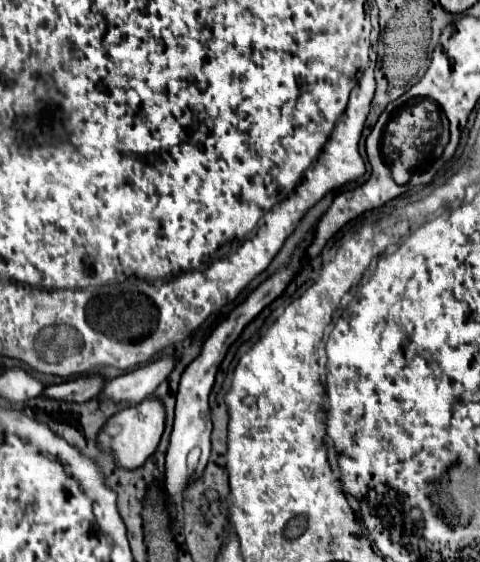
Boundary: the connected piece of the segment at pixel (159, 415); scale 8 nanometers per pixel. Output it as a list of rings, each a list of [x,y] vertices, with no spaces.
[[[153,395],[109,417],[99,433],[99,445],[115,453],[119,467],[135,469],[135,467],[141,467],[147,461],[147,457],[157,449],[163,429],[165,429],[165,405],[157,395]]]

